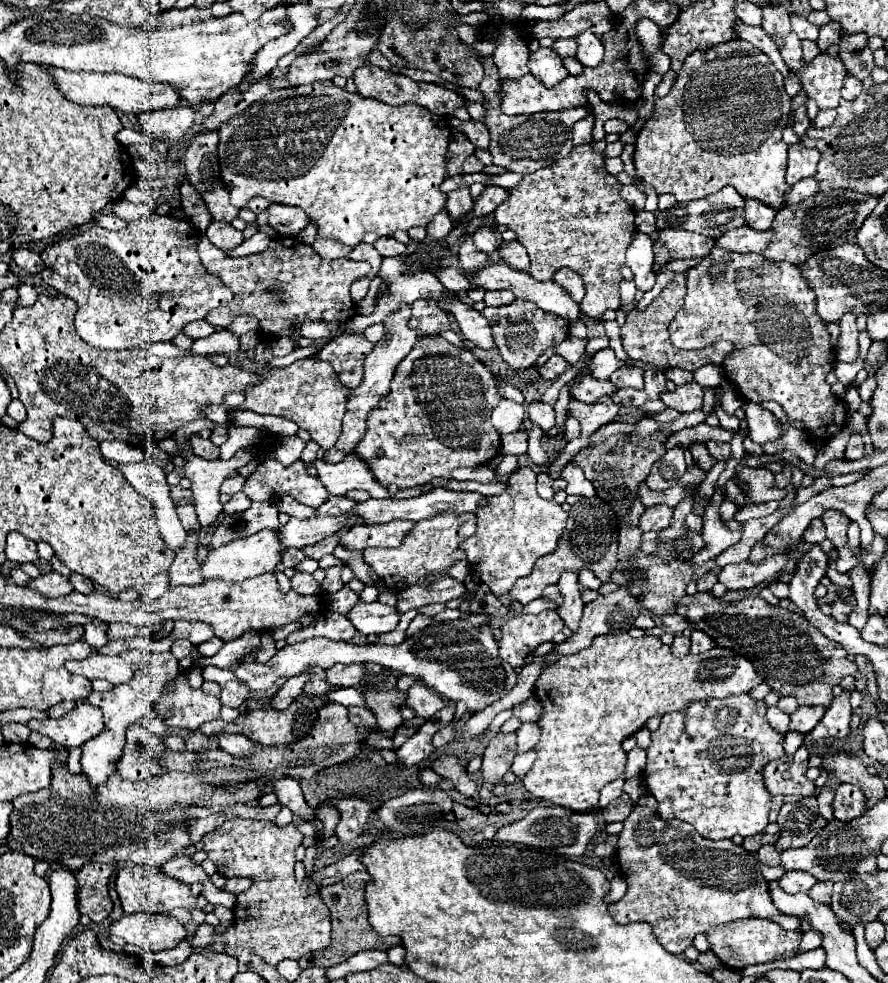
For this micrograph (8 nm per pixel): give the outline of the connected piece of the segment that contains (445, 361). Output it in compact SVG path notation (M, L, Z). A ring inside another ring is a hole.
M444 337L418 339L414 349L396 367L392 389L380 409L374 409L368 417L368 429L358 443L358 457L362 457L380 485L398 485L398 489L410 489L428 483L434 477L450 477L458 467L476 467L494 459L500 451L500 435L490 421L492 409L500 403L498 381L488 365L484 365L472 351L448 343Z

